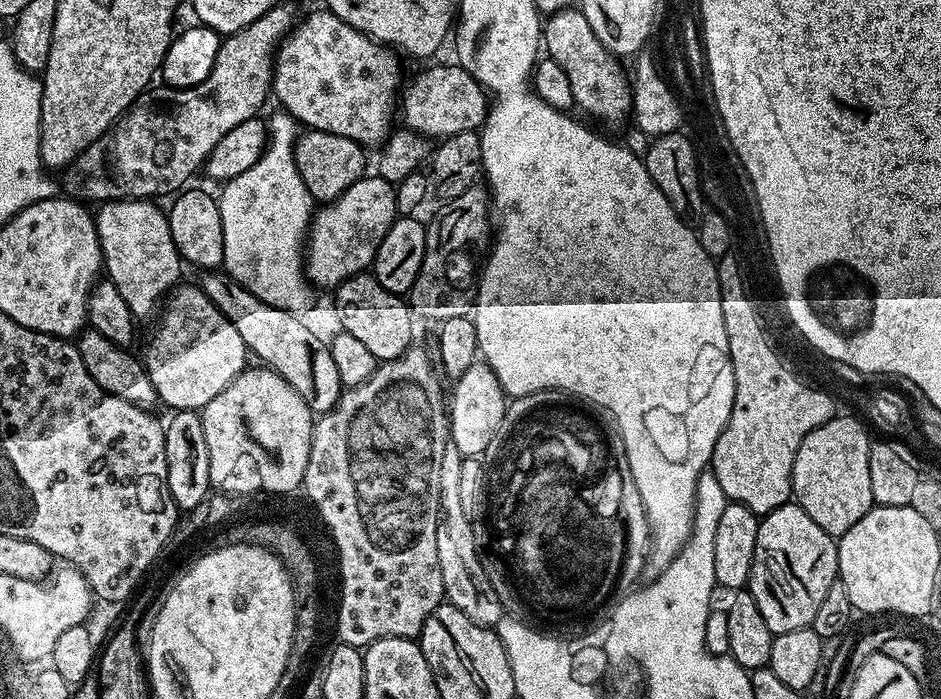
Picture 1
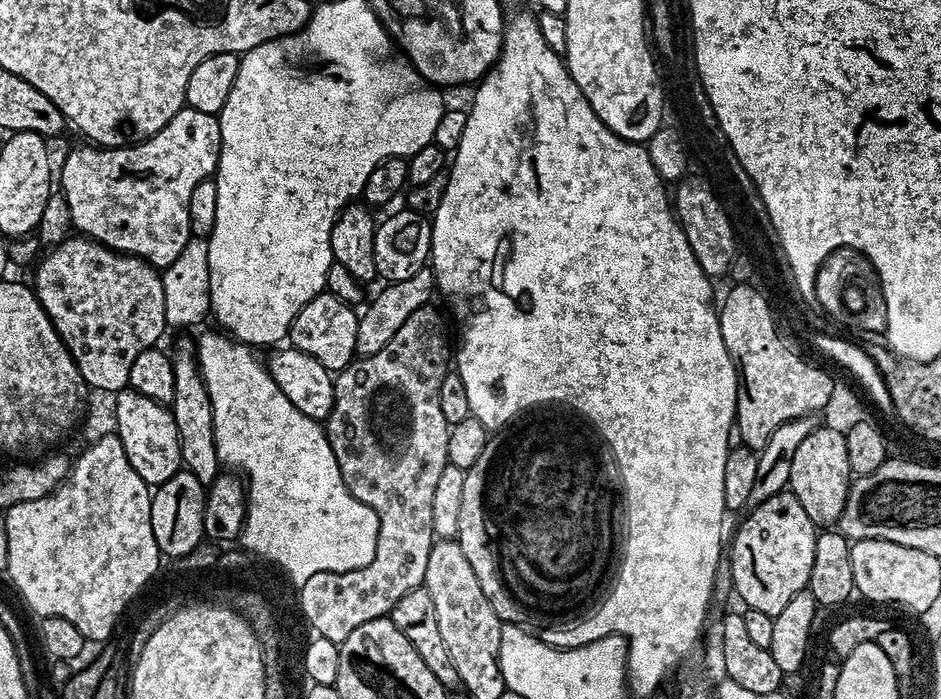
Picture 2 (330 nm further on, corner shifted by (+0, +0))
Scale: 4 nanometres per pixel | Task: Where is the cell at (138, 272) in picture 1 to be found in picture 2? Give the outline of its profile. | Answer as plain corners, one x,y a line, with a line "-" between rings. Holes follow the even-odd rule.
182,337
176,349
171,349
170,355
174,366
174,398
170,411
178,426
180,463
187,472
194,474
194,478
198,478
198,482
207,486
221,475
222,465
214,442
214,414
210,410
210,394
206,394
204,380
200,377
200,364
196,360
193,337

